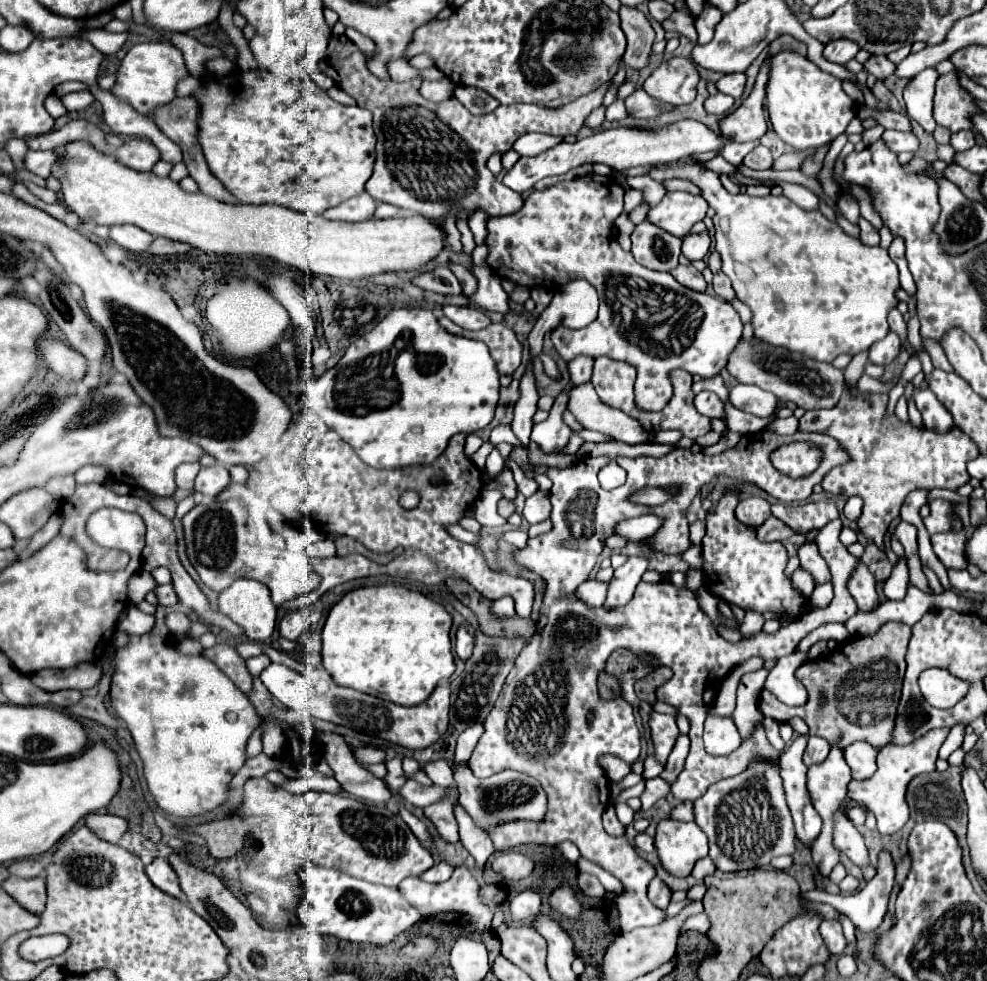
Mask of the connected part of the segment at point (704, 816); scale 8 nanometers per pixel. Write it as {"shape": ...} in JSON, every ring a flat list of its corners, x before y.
{"shape":[[753,761,747,771,737,777,719,781,707,789,703,797,693,803,695,809,695,823,705,831,709,837,709,857,723,873,733,873,741,869,765,867,777,855,791,855,795,851,795,829,789,807,785,803,785,793,779,777,779,767,771,767,765,761]]}

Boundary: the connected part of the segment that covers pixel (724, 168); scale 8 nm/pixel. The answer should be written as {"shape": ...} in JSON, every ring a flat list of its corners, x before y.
{"shape":[[721,155,713,158,712,160,700,164,705,169,709,169,711,171,715,171,718,174,722,173,739,173,739,167,735,167,735,165,727,162]]}

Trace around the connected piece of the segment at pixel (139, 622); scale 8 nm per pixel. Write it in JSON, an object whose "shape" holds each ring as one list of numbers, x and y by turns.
{"shape":[[127,605,127,609,119,615,119,621,117,621,117,629,131,635,143,635,151,631,153,625,155,625,155,617,141,613,135,605]]}

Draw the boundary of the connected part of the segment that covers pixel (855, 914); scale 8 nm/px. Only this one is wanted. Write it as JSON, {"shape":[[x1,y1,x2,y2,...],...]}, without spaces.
{"shape":[[881,853,879,855,877,875,859,893,853,893,853,895,831,895,831,893,815,888,808,892,802,892,801,899,820,903,831,903,837,911,845,913,853,921,855,929,859,929,861,933,871,933,871,931,875,931,883,923,883,917,887,913,887,903,889,903,889,895,891,895,893,883,895,883,895,867,893,867,893,861,891,861,889,853]]}

